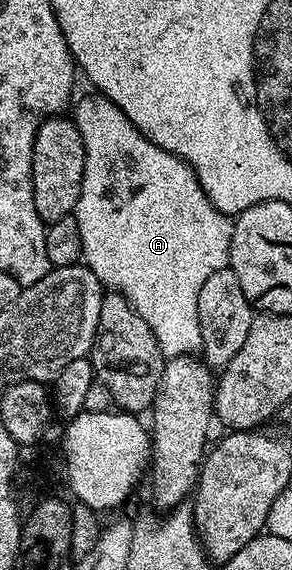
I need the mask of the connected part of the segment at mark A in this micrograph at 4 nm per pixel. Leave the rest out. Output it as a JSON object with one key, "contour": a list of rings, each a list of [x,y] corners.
{"contour":[[[98,93],[90,94],[85,96],[79,104],[77,104],[78,102],[74,104],[76,107],[73,112],[75,124],[81,133],[81,141],[85,145],[85,173],[81,181],[81,197],[73,212],[77,221],[77,229],[81,229],[82,262],[95,274],[104,288],[122,293],[129,301],[129,305],[133,305],[133,309],[137,309],[137,313],[141,313],[141,317],[145,317],[145,321],[153,329],[153,337],[157,337],[157,345],[161,349],[161,353],[167,359],[202,352],[203,342],[201,341],[201,325],[197,317],[197,296],[201,294],[201,289],[207,278],[213,277],[213,273],[217,273],[217,269],[228,266],[231,257],[231,238],[235,228],[232,216],[222,215],[211,204],[211,199],[203,191],[203,186],[199,184],[195,170],[181,156],[161,149],[152,139],[148,139],[147,136],[139,132],[133,125],[133,121],[129,121],[129,117],[113,101],[109,101]]]}

